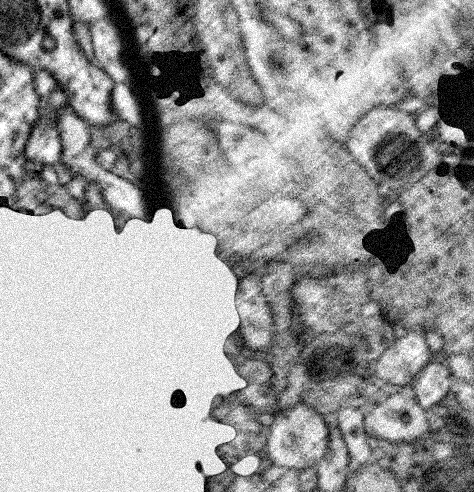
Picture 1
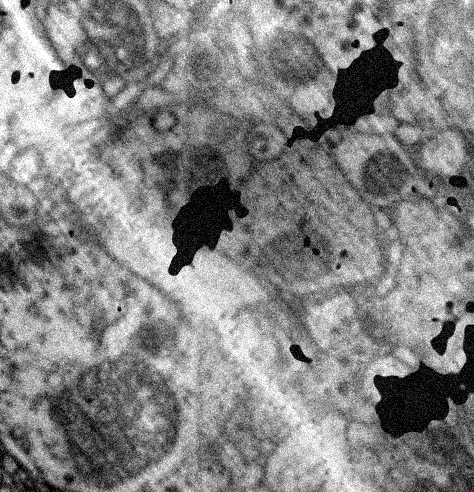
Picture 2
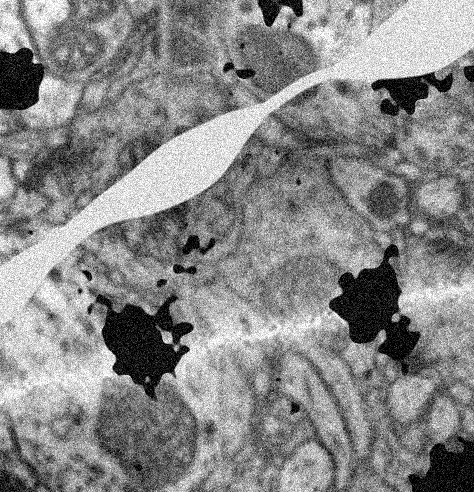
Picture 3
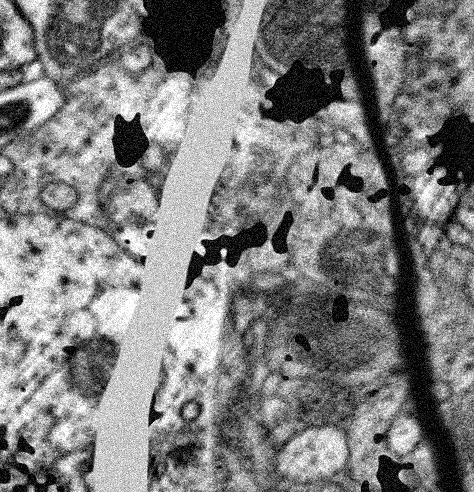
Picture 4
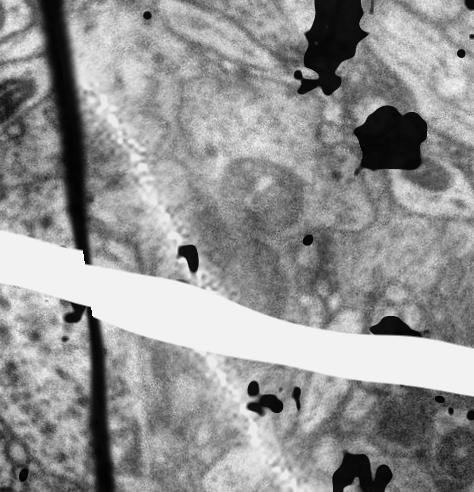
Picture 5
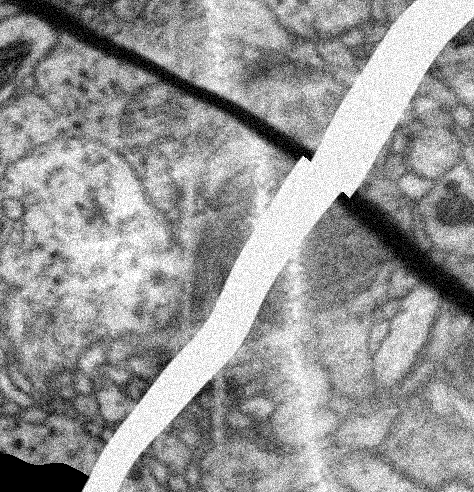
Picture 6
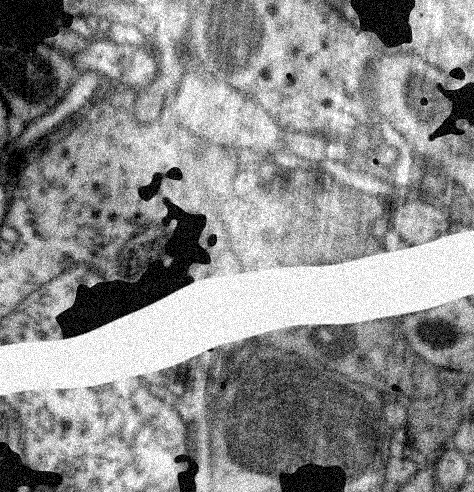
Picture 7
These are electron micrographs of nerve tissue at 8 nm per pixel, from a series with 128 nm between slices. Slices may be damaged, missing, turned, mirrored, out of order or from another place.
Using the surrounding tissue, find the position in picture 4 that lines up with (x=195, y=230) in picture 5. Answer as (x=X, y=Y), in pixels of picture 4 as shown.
(x=300, y=297)

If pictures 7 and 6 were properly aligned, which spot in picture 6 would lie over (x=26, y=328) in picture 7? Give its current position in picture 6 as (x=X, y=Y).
(x=32, y=183)

